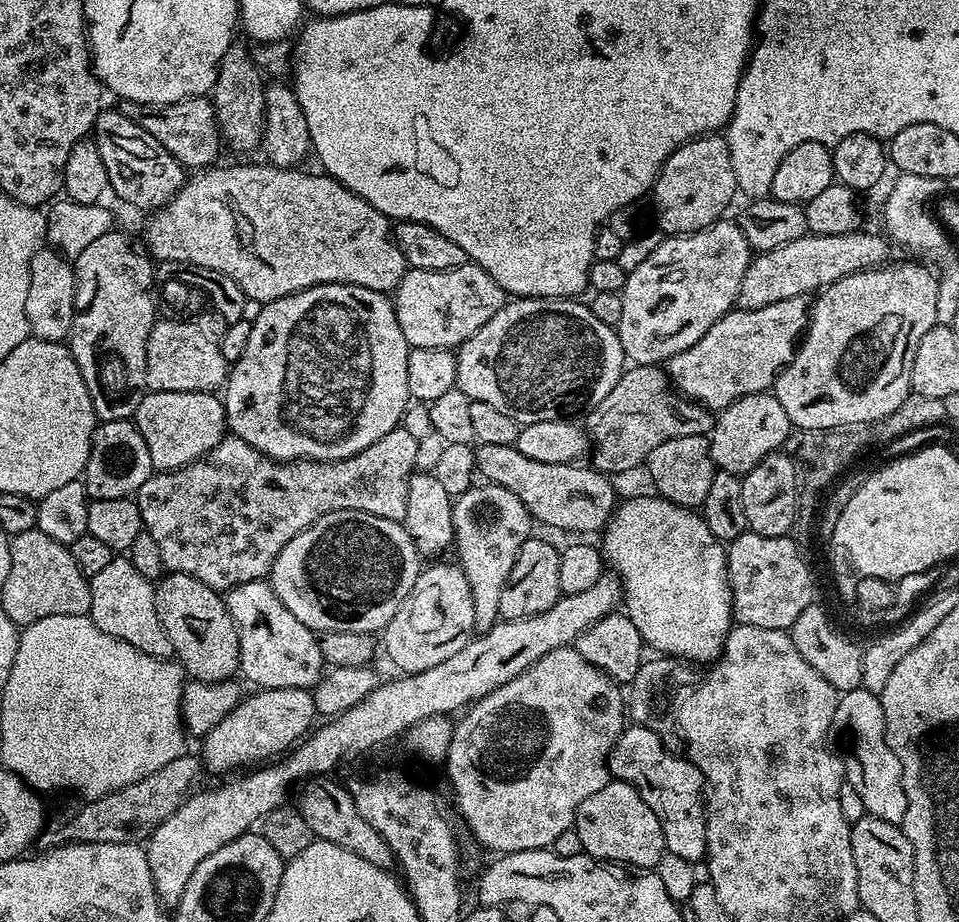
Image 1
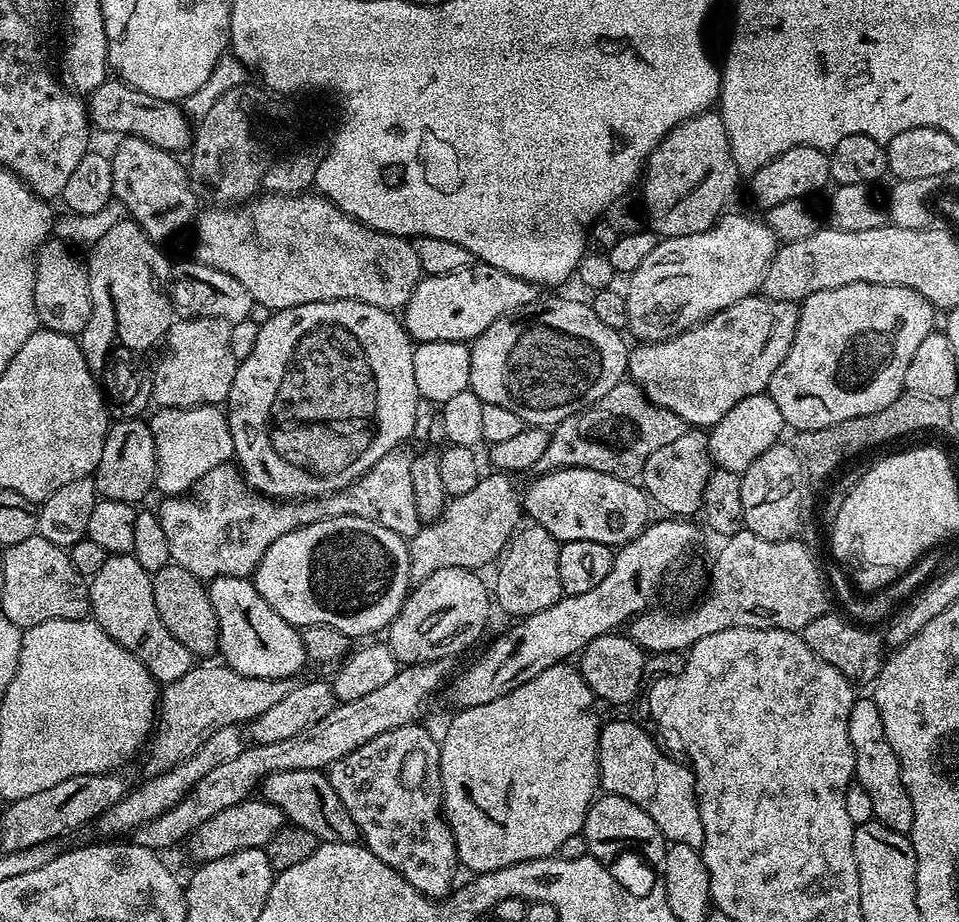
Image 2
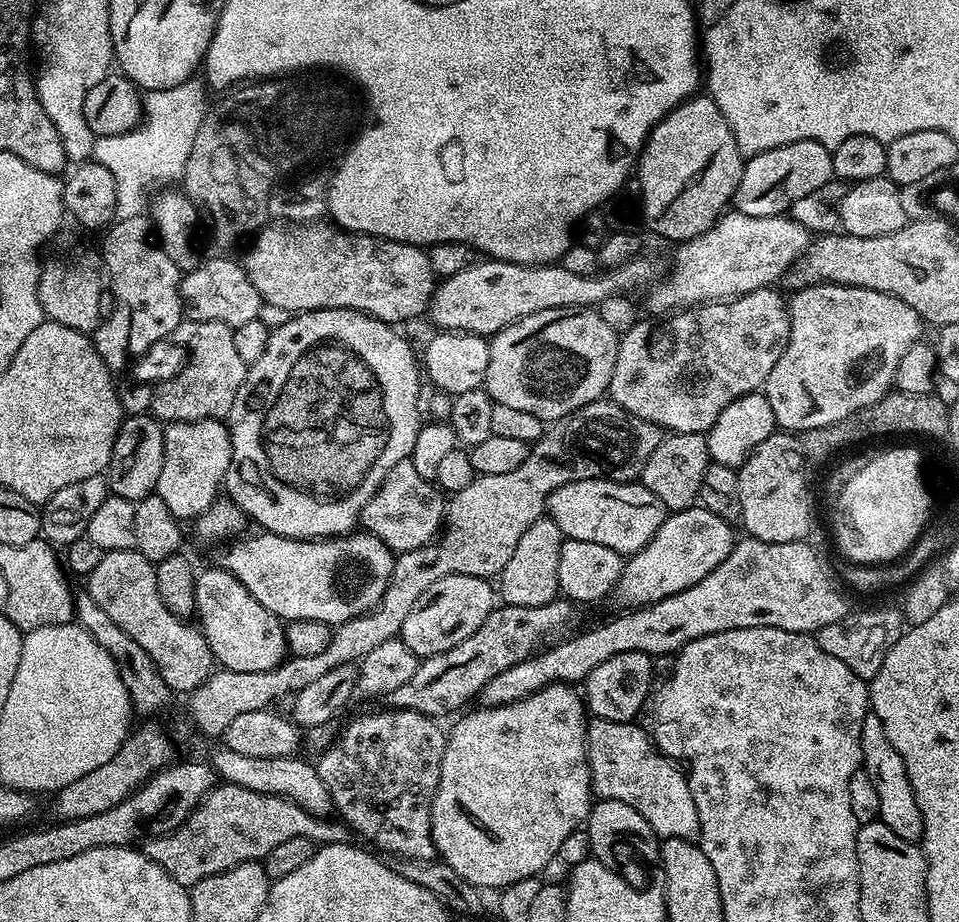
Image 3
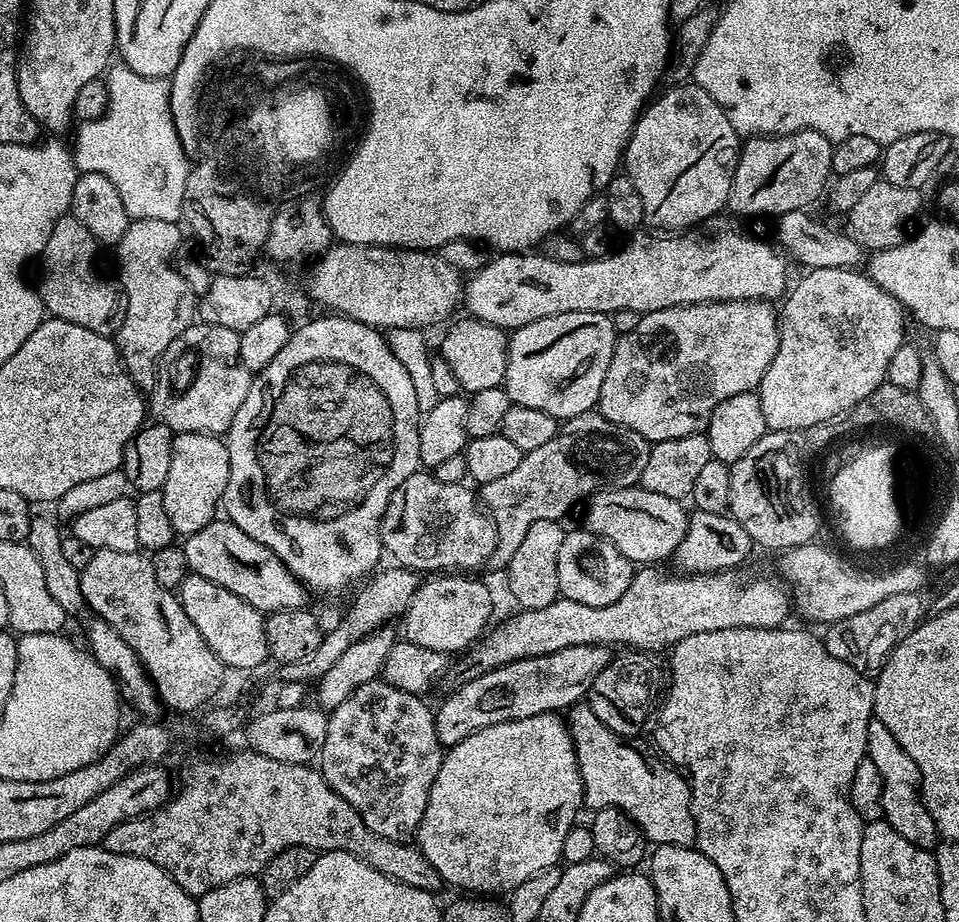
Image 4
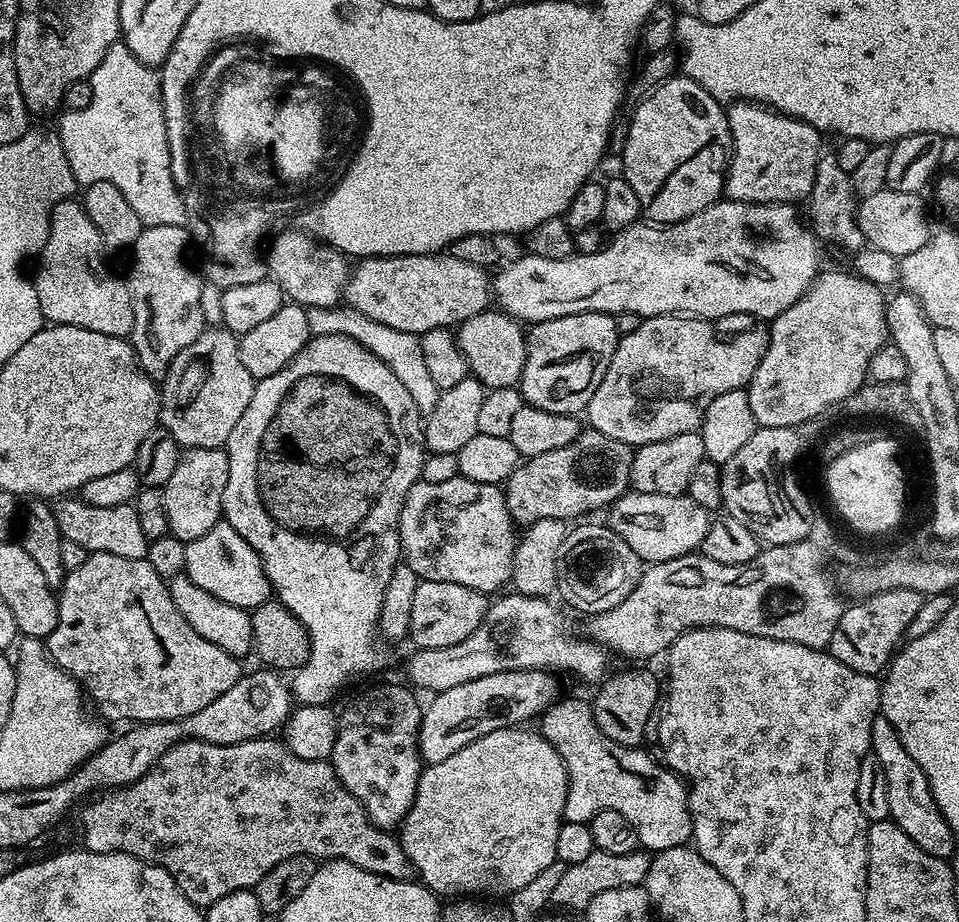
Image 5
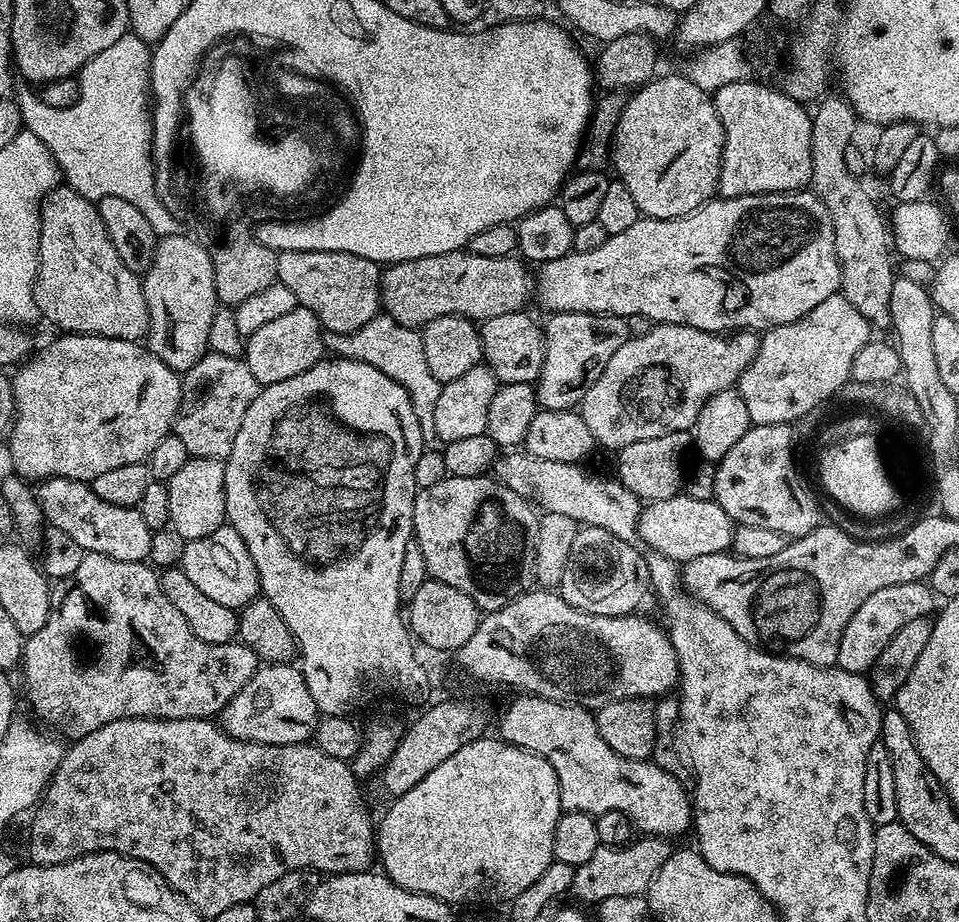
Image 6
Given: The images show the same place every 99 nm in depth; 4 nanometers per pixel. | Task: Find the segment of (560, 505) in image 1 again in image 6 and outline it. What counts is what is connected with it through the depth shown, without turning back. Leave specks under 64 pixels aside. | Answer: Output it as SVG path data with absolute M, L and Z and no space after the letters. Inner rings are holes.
M686 495L666 498L662 502L648 502L640 513L639 539L645 540L651 551L677 562L702 558L702 554L728 552L736 539L737 525L722 510L715 499L695 500Z

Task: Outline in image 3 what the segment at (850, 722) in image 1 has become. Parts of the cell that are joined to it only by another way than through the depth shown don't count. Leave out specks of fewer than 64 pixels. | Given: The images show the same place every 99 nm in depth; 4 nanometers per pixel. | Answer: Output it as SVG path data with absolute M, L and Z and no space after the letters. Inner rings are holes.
M870 714L862 722L860 749L864 755L862 770L870 774L870 782L874 782L878 794L879 820L890 826L890 830L894 830L898 838L906 838L913 842L923 841L922 810L918 810L918 802L914 798L914 790L910 786L910 778L902 762L902 754L898 754L898 750L894 750L894 746L890 743L890 738L886 738L886 726L878 717Z

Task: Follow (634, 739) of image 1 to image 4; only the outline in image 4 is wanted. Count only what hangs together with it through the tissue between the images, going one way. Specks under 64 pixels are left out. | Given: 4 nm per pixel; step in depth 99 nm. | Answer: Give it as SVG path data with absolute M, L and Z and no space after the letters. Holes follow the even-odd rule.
M581 702L573 704L566 712L568 733L572 739L572 749L576 751L576 761L580 771L580 780L584 783L584 804L589 809L620 808L644 832L645 841L653 845L673 844L674 846L693 847L696 843L696 823L692 817L692 793L690 784L675 767L669 766L663 759L655 760L647 756L640 748L632 745L631 739L614 734L594 714L592 707Z

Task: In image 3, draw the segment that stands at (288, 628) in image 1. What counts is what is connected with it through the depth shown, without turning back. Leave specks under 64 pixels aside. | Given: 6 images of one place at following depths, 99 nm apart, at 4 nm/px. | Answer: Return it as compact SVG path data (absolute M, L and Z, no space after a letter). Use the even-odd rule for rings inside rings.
M219 566L213 568L200 568L196 573L196 585L194 586L194 600L196 602L195 615L200 616L198 627L204 633L206 642L212 651L213 661L221 669L229 668L235 672L245 672L246 670L270 670L277 668L279 664L284 663L288 647L286 646L286 634L284 633L284 624L280 617L276 616L238 578L234 578L226 569Z

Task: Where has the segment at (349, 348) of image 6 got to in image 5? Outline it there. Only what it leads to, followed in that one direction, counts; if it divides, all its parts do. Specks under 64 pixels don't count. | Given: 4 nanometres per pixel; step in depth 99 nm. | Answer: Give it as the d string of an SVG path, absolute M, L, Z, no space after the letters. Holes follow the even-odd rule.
M314 306L308 309L308 321L313 336L329 336L330 334L349 336L354 338L354 342L366 346L371 352L377 354L396 352L390 356L391 366L406 386L406 390L410 390L410 398L414 398L414 406L418 406L421 417L427 418L434 410L442 390L438 386L434 386L434 378L430 378L430 374L426 371L426 361L422 359L420 336L417 333L394 330L394 326L382 326L382 322L374 322L370 318L366 318L366 314L347 306L335 308Z

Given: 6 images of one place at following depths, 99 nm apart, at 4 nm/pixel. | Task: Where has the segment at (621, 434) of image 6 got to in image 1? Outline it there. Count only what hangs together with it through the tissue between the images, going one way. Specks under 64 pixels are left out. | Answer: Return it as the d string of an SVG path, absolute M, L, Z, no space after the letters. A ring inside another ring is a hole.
M808 296L770 302L761 308L742 308L726 313L690 350L674 354L666 362L668 379L688 399L709 410L730 406L746 394L769 391L785 366L796 355L808 327Z

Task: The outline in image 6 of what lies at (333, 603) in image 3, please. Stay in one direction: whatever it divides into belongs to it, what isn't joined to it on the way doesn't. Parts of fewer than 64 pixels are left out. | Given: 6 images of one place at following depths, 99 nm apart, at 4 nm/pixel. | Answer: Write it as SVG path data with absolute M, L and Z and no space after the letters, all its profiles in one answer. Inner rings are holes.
M230 526L214 530L214 534L206 534L206 538L187 541L179 567L184 569L186 578L206 594L206 598L227 608L245 608L260 592L254 558L250 558L250 550L246 550L246 542L242 542L238 530Z

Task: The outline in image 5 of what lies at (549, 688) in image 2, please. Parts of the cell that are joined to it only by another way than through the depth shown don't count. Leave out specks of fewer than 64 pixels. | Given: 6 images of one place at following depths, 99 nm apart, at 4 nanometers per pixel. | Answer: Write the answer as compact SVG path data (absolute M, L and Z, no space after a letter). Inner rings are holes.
M528 726L494 730L450 758L427 765L413 804L398 828L398 839L419 883L445 898L508 898L557 860L558 830L565 823L568 771L554 746Z

